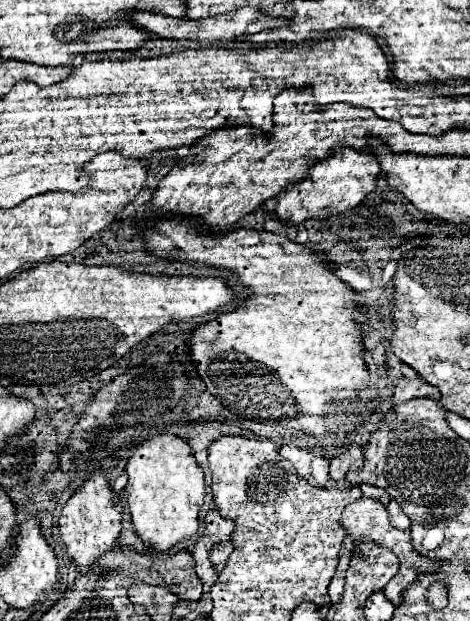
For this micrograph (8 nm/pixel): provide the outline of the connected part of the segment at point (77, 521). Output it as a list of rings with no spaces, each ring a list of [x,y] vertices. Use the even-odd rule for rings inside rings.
[[[103,471],[91,473],[85,483],[77,487],[77,491],[69,497],[59,517],[59,529],[67,555],[79,567],[79,571],[87,571],[91,563],[95,563],[105,551],[119,543],[117,537],[121,531],[121,513],[123,501],[119,493],[111,489],[111,483],[105,479]]]

